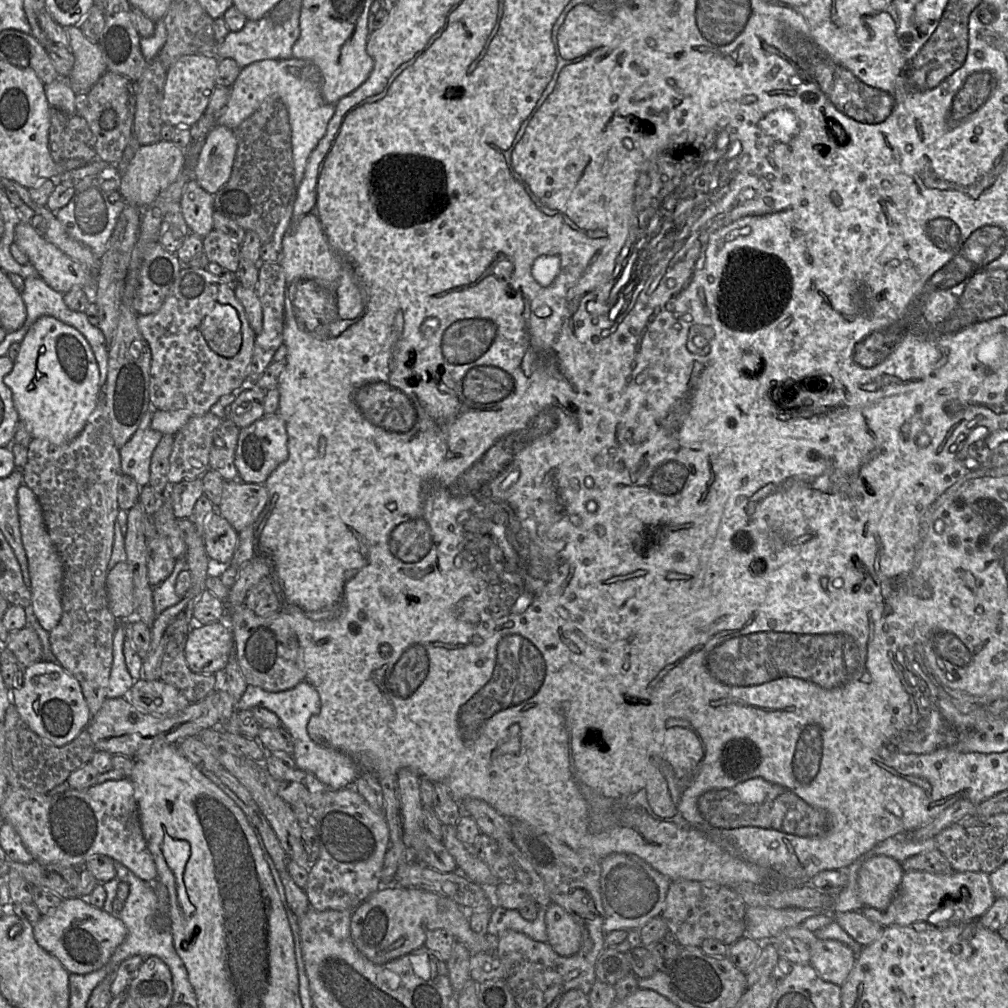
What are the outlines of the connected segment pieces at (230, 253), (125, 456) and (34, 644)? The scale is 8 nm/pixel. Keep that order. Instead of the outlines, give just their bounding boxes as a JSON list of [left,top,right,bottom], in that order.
[[203,229,240,273],[119,407,163,488],[2,626,43,667]]

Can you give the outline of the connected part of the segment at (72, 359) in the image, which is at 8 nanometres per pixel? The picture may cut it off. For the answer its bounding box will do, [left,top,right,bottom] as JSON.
[4,316,100,445]

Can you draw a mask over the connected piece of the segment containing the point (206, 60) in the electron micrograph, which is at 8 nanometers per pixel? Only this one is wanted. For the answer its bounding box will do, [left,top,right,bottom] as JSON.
[161,54,219,127]

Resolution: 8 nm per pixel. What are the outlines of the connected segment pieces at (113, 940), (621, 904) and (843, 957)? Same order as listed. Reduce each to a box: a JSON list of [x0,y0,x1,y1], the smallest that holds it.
[[33,898,127,974],[600,853,671,932],[810,939,856,986]]

